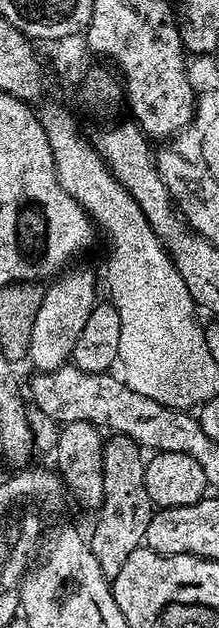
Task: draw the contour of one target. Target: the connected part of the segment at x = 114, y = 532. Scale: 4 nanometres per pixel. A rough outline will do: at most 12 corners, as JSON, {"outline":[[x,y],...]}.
{"outline":[[113,436],[87,541],[106,578],[145,541],[155,507],[142,447]]}

